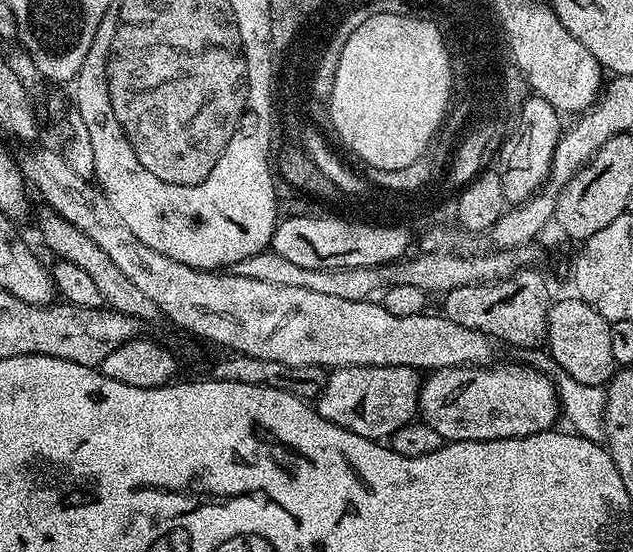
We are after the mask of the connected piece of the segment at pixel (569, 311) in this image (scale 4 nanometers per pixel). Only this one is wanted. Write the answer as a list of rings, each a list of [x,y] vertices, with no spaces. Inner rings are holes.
[[[555,298],[548,313],[548,329],[546,330],[545,346],[550,347],[553,362],[568,377],[580,381],[580,385],[596,385],[606,387],[616,374],[616,364],[612,357],[612,341],[610,339],[610,325],[607,319],[600,317],[592,305],[583,299]]]

